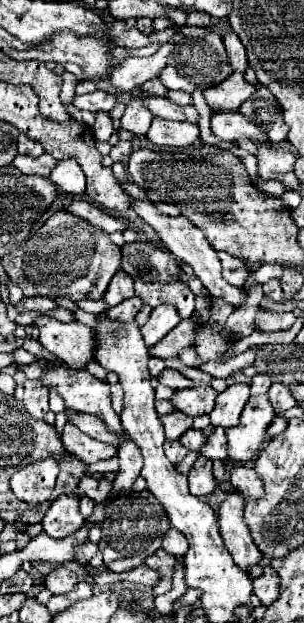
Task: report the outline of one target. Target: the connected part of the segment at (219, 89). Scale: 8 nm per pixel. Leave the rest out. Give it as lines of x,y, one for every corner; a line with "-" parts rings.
232,72
224,82
218,86
210,86
204,90
206,104
216,110
238,110
238,106
254,94
256,86
248,84
240,72

